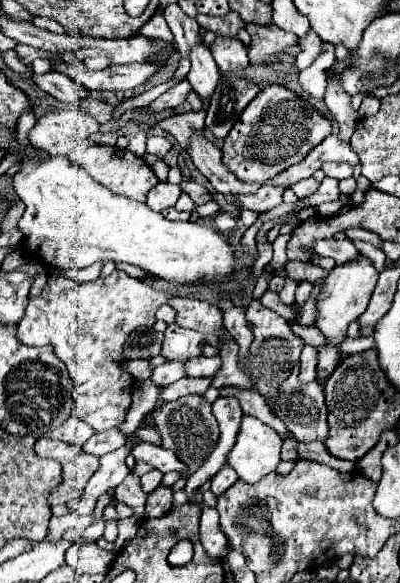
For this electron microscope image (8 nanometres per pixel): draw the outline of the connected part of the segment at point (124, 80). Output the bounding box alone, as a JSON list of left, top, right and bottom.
[55,59,157,92]

